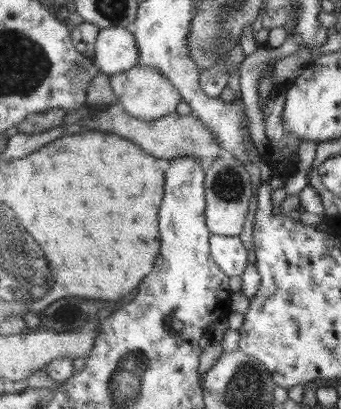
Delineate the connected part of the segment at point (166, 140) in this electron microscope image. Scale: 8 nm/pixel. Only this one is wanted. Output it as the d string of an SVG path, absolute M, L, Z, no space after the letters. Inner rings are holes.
M119 100L103 107L86 103L86 107L88 108L88 115L79 122L81 126L85 127L86 132L98 128L98 130L123 136L136 144L140 144L146 152L152 153L156 158L169 161L181 156L189 156L206 164L211 164L223 153L219 148L218 140L215 140L215 136L207 129L203 121L198 120L192 114L180 115L173 112L162 119L148 122L132 116Z

